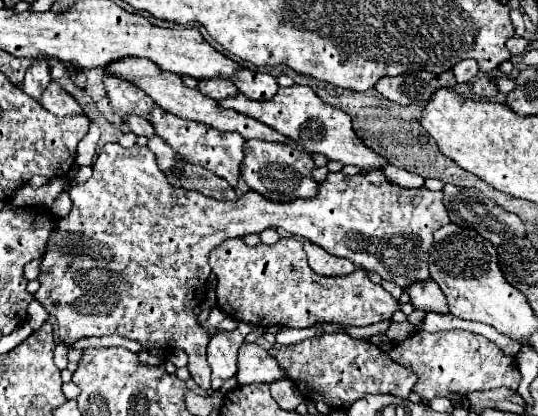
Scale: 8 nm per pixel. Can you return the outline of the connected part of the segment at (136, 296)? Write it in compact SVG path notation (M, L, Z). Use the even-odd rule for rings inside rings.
M105 144L91 168L93 176L85 184L75 184L69 190L73 198L69 216L57 218L59 230L51 236L51 244L47 244L47 252L41 258L43 272L39 276L41 288L35 292L37 302L57 318L59 340L65 344L89 336L119 334L137 340L143 350L185 350L189 356L187 370L205 392L211 388L211 368L207 368L205 358L211 334L197 322L193 310L203 302L205 286L212 273L209 252L227 238L243 238L251 232L259 234L267 228L283 228L293 236L321 246L333 256L351 260L357 268L377 272L383 280L395 282L405 290L407 284L429 278L427 256L433 244L433 232L451 222L441 192L431 192L423 186L401 188L391 184L381 170L365 176L329 172L313 198L273 202L257 192L247 192L237 202L221 202L195 190L171 188L147 146L135 144L133 148L121 148L119 144Z

